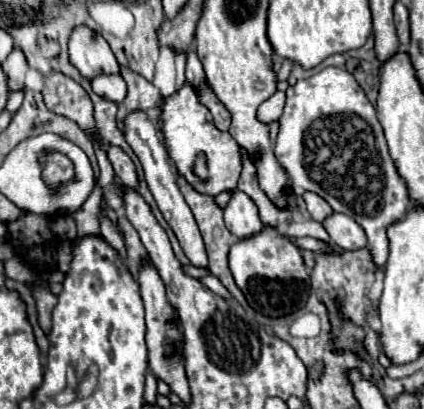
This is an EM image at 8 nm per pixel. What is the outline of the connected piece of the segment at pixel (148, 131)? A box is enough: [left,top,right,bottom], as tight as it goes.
[124,110,208,266]

